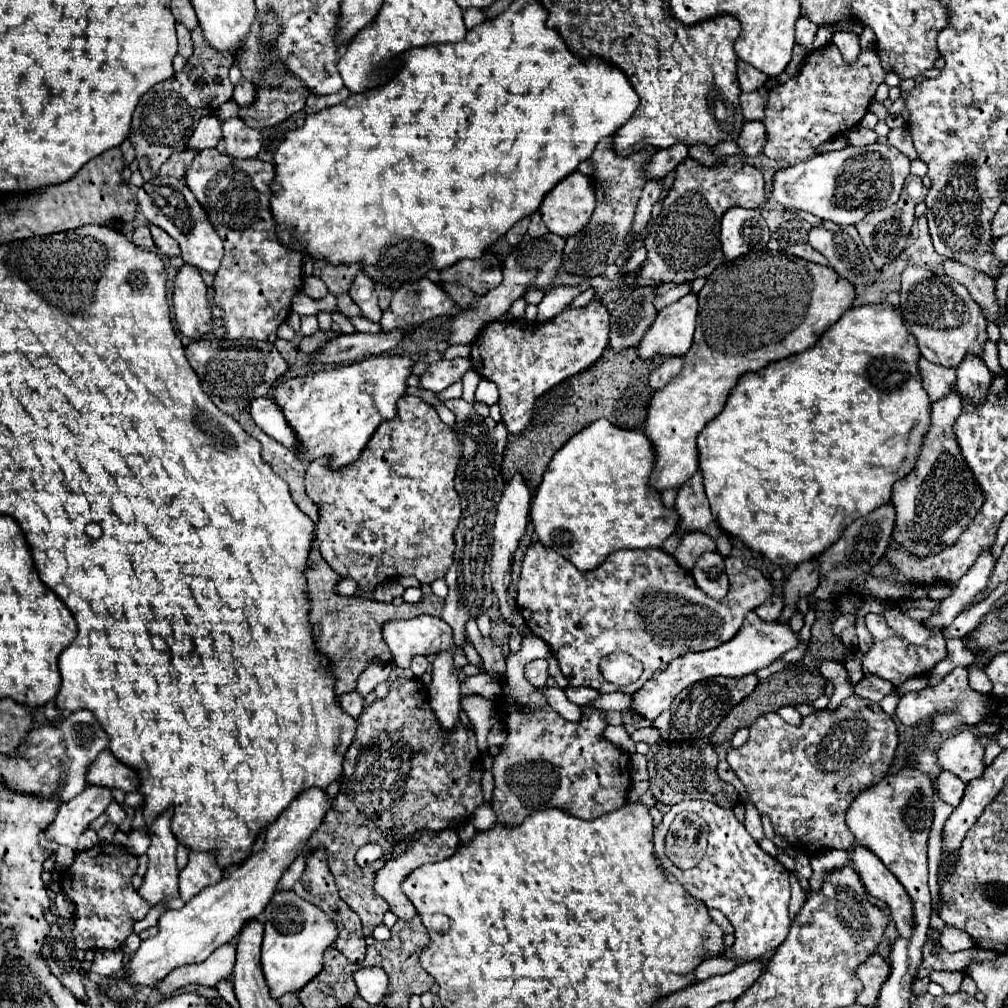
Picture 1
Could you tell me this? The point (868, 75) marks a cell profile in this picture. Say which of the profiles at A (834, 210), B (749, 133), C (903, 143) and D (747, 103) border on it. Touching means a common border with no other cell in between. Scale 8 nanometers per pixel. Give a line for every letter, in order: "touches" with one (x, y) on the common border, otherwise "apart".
A: touches (804, 160)
B: touches (765, 136)
C: apart
D: touches (765, 104)

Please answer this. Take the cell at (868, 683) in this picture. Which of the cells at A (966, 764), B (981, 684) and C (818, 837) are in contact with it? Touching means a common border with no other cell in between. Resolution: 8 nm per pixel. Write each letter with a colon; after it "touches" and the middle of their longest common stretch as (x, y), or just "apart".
A: apart
B: apart
C: touches (866, 698)

